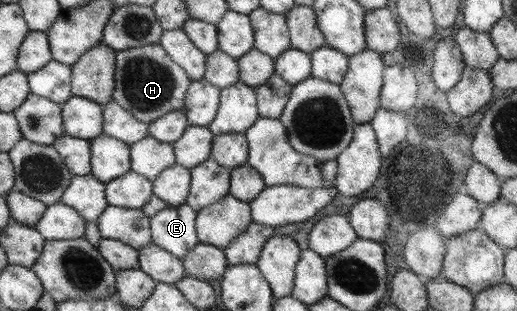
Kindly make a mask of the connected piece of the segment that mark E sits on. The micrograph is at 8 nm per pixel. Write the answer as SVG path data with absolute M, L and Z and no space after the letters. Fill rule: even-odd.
M187 203L171 207L151 218L153 243L185 258L200 243L197 234L197 210Z

